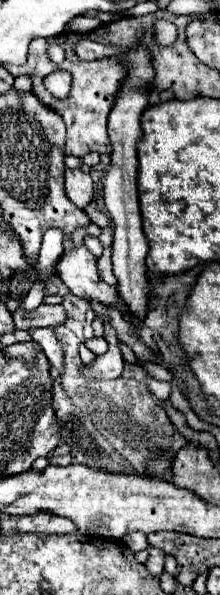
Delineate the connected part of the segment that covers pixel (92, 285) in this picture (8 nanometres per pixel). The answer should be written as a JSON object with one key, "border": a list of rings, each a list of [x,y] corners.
{"border":[[[86,246],[64,252],[56,264],[56,272],[74,296],[88,302],[108,304],[112,308],[122,310],[124,316],[132,316],[130,310],[126,310],[126,304],[120,298],[116,286],[108,286],[106,282],[100,280],[96,258],[90,254]]]}

